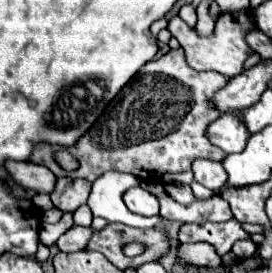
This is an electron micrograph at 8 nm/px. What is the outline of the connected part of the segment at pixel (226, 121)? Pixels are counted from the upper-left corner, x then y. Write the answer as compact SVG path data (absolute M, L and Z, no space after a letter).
M225 114L221 118L217 118L215 122L211 122L207 126L207 138L213 146L221 148L223 152L231 154L231 152L241 152L247 144L249 132L247 126L243 122L239 122L237 118Z

